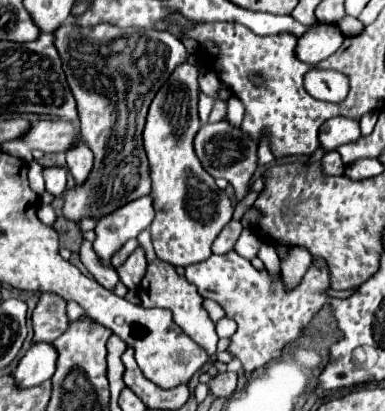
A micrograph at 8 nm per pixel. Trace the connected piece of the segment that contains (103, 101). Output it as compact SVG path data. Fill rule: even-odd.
M68 19L68 23L58 27L52 35L54 35L54 45L62 59L68 85L78 103L80 135L94 153L94 169L88 181L82 187L74 187L66 191L62 213L70 221L80 221L82 217L100 219L116 211L118 207L150 193L150 187L152 187L150 165L142 145L142 125L146 121L148 105L152 103L156 91L166 83L174 67L186 61L188 51L184 49L180 39L176 39L170 33L164 33L158 29L120 29L110 23L100 23L98 27L74 27L74 23L70 23ZM108 59L116 59L118 63L116 71L102 71L104 69L102 63L106 63Z

